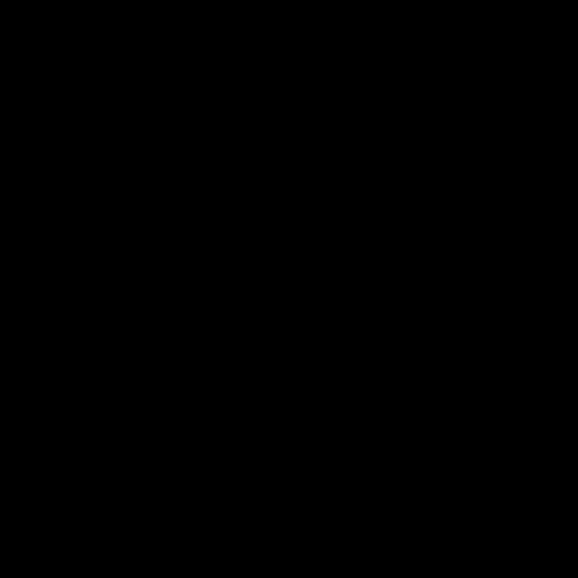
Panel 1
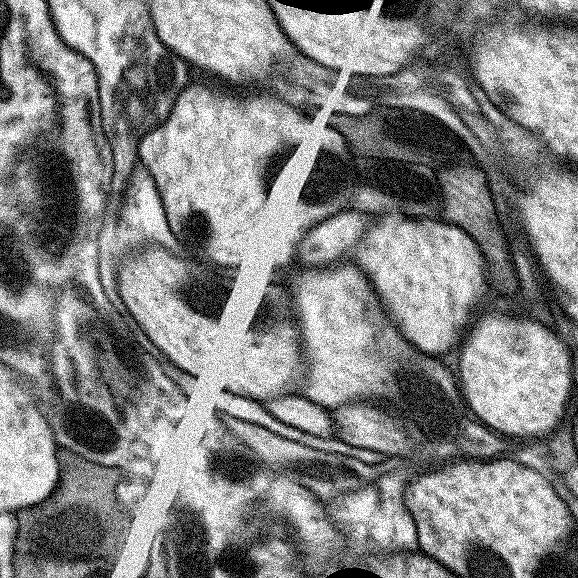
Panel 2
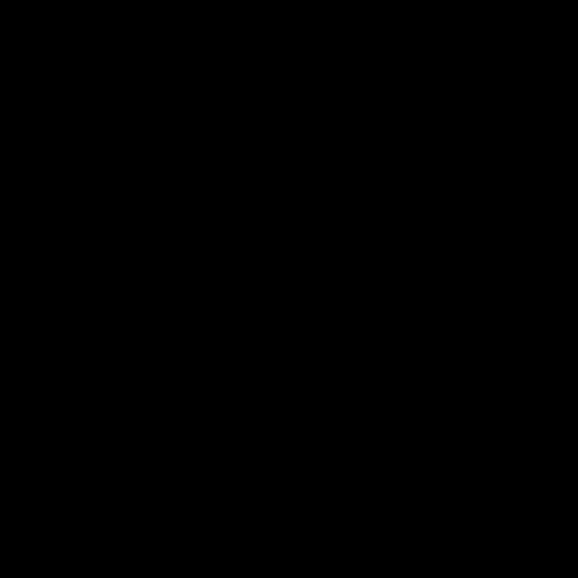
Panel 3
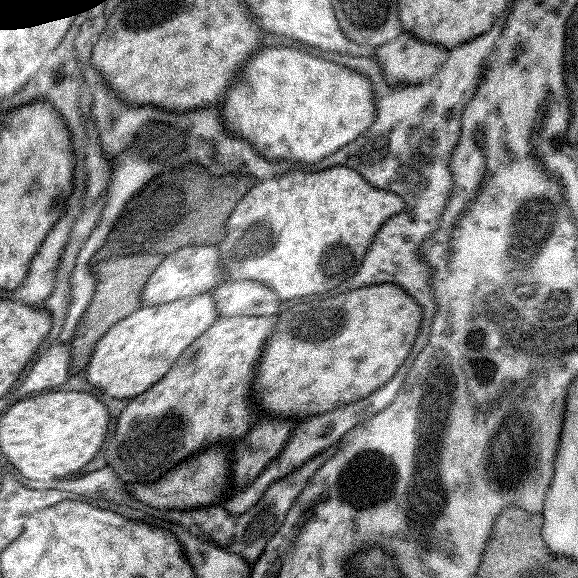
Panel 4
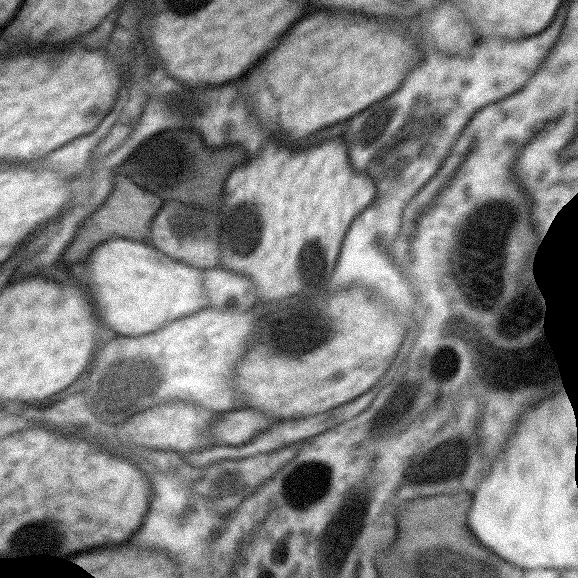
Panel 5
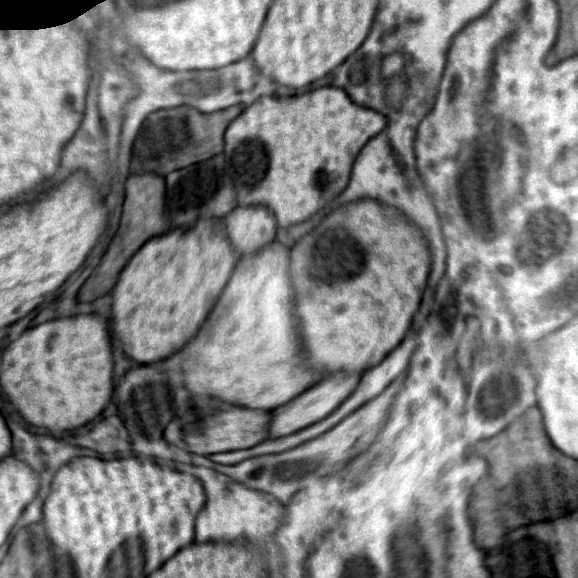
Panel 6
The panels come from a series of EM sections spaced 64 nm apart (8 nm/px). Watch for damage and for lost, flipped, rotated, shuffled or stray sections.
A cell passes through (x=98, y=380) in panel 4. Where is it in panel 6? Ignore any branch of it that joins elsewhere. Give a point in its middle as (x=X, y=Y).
(x=161, y=299)

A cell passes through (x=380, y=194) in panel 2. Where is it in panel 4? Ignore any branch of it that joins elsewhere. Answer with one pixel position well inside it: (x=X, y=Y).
(x=185, y=273)

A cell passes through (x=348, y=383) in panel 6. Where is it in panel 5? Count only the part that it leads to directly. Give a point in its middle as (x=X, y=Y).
(x=232, y=430)

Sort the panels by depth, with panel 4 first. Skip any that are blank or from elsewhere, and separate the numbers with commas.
4, 5, 2, 6

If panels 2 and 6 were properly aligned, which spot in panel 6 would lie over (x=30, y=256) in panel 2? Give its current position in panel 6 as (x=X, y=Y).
(x=515, y=244)

